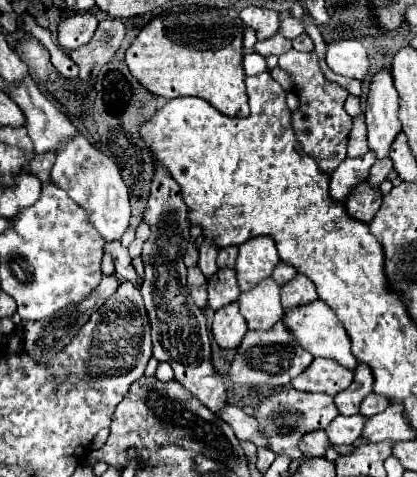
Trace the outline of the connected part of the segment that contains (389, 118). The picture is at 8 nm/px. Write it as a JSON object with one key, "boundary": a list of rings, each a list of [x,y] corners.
{"boundary":[[[381,72],[373,78],[369,86],[367,106],[365,106],[365,124],[369,136],[369,150],[375,158],[389,158],[391,144],[401,132],[401,120],[397,118],[399,96],[393,86],[389,72]]]}

